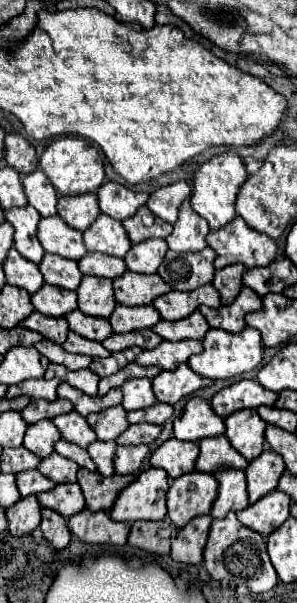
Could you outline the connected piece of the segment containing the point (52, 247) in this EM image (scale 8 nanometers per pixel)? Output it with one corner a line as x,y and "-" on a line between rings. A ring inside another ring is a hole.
58,215
40,219
38,241
46,253
54,253
54,255
74,259
74,261
78,261
86,253
82,233
68,227

